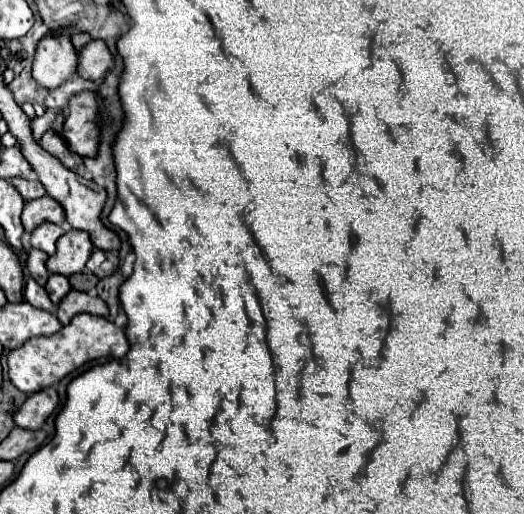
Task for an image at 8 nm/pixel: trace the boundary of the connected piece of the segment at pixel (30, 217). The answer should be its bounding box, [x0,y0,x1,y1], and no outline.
[21,196,65,232]

